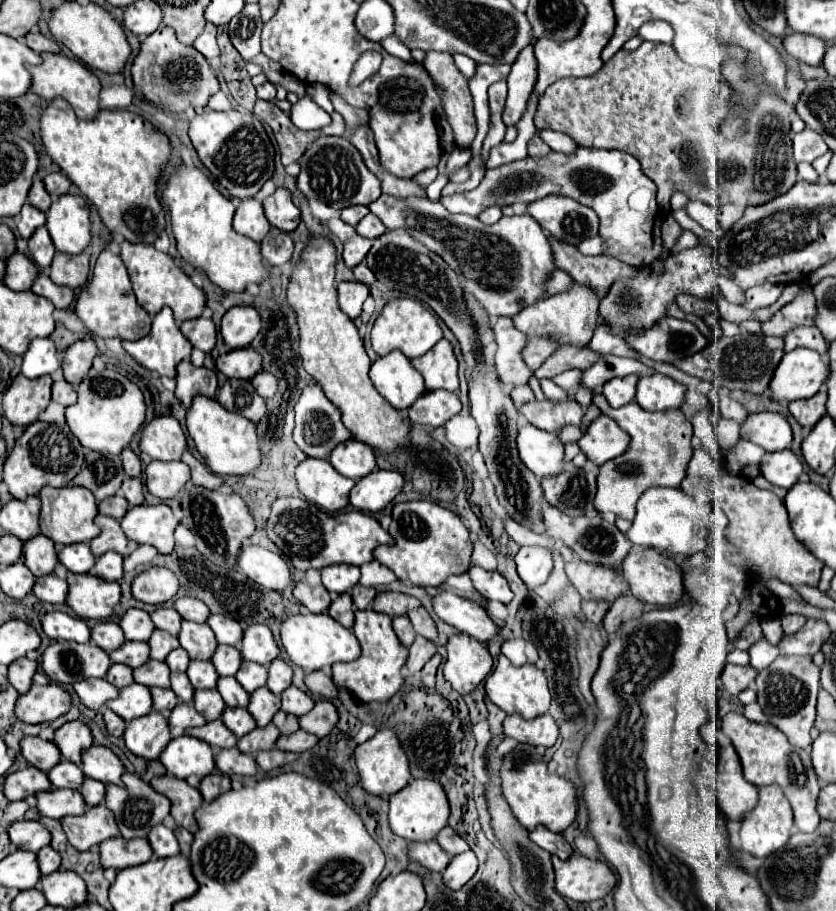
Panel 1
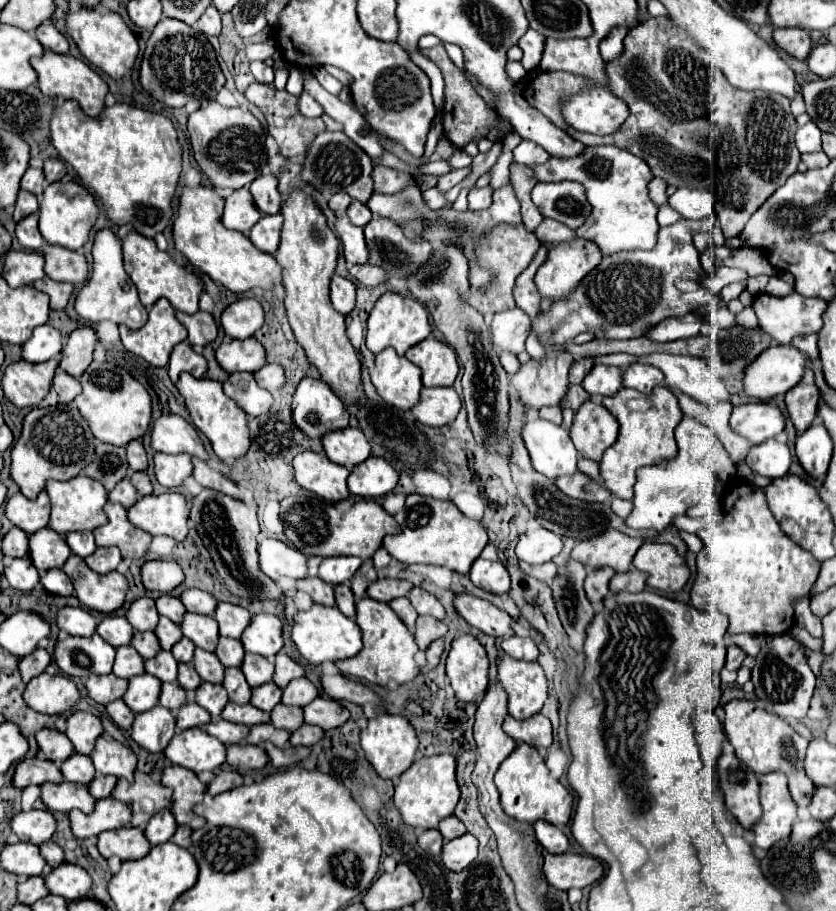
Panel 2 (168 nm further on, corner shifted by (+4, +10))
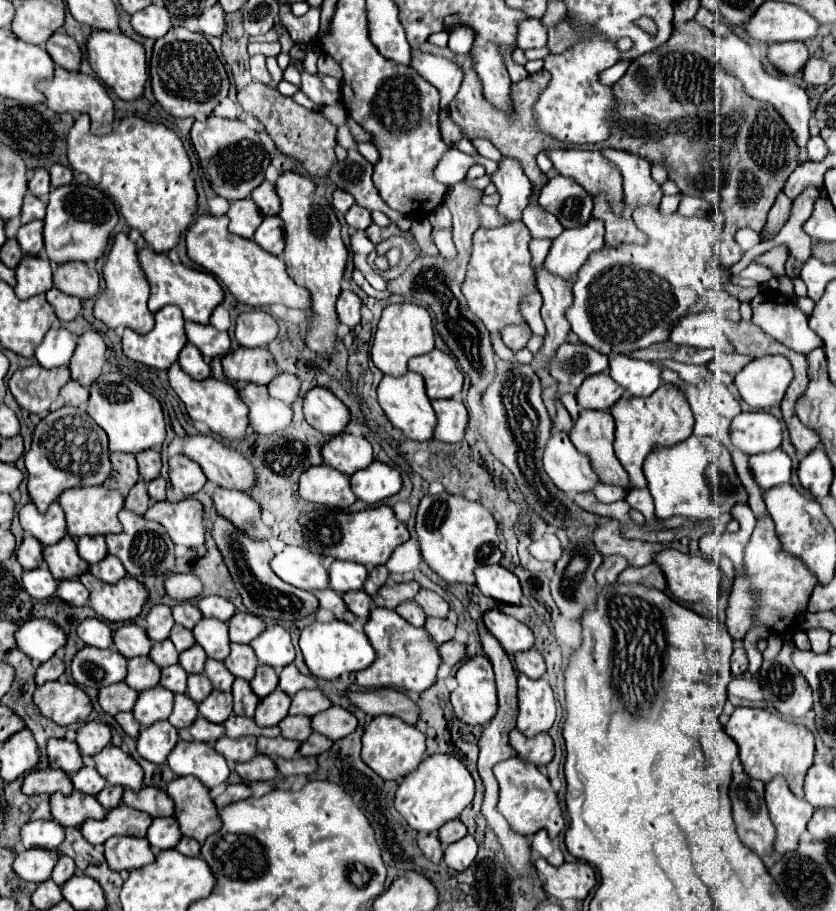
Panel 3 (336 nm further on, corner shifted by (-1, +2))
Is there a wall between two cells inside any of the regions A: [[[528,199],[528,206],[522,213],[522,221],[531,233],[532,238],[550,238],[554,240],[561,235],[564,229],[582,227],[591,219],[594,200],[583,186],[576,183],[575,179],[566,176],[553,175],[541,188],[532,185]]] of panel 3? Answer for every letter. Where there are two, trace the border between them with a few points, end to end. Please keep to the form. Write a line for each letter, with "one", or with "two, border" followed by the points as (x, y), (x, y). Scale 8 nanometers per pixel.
A: two, border (539, 189), (539, 193), (536, 196), (538, 203), (549, 211), (564, 228)

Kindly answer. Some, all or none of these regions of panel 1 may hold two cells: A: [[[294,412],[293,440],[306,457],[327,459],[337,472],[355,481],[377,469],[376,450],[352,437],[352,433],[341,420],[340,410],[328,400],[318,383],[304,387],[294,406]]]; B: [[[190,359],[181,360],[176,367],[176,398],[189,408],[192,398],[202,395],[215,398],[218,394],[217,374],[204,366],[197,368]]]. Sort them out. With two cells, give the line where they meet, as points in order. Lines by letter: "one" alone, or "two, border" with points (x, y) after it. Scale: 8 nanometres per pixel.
A: two, border (353, 437), (349, 437), (336, 445), (329, 452), (327, 458)
B: one

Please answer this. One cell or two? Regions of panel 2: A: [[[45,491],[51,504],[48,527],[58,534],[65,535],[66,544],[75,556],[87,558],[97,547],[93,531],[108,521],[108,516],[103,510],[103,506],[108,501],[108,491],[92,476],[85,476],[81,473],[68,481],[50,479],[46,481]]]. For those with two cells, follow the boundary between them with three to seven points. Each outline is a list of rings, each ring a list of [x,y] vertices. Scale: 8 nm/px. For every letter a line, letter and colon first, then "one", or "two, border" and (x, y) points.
A: two, border (92, 531), (70, 531), (64, 534)

